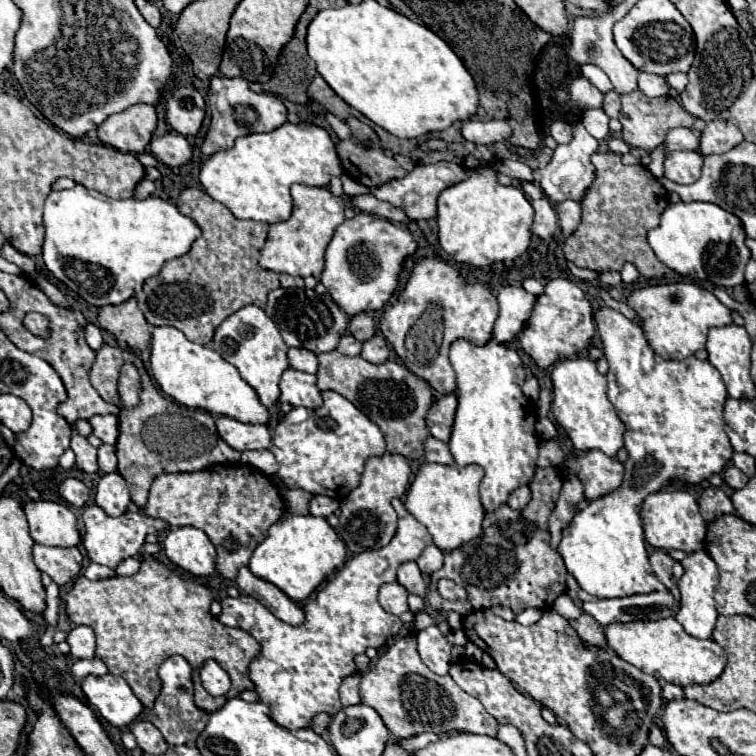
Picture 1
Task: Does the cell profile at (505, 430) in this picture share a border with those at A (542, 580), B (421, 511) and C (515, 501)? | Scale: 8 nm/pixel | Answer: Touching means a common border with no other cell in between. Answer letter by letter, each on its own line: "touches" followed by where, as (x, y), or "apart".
A: touches (496, 510)
B: touches (479, 482)
C: touches (515, 489)

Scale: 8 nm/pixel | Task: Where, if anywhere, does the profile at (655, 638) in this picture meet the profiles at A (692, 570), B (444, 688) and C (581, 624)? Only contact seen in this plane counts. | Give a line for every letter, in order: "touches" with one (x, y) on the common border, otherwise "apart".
A: touches (687, 632)
B: apart
C: touches (605, 639)

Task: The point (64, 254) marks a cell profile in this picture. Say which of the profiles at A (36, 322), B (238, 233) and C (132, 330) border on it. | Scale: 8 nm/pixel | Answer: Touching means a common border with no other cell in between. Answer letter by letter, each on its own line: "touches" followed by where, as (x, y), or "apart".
A: apart
B: touches (180, 255)
C: touches (117, 304)

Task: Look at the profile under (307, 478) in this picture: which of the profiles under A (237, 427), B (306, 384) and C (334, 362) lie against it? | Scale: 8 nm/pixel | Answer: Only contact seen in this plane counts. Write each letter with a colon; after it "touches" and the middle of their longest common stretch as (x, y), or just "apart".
A: touches (271, 438)
B: touches (311, 408)
C: touches (362, 412)

